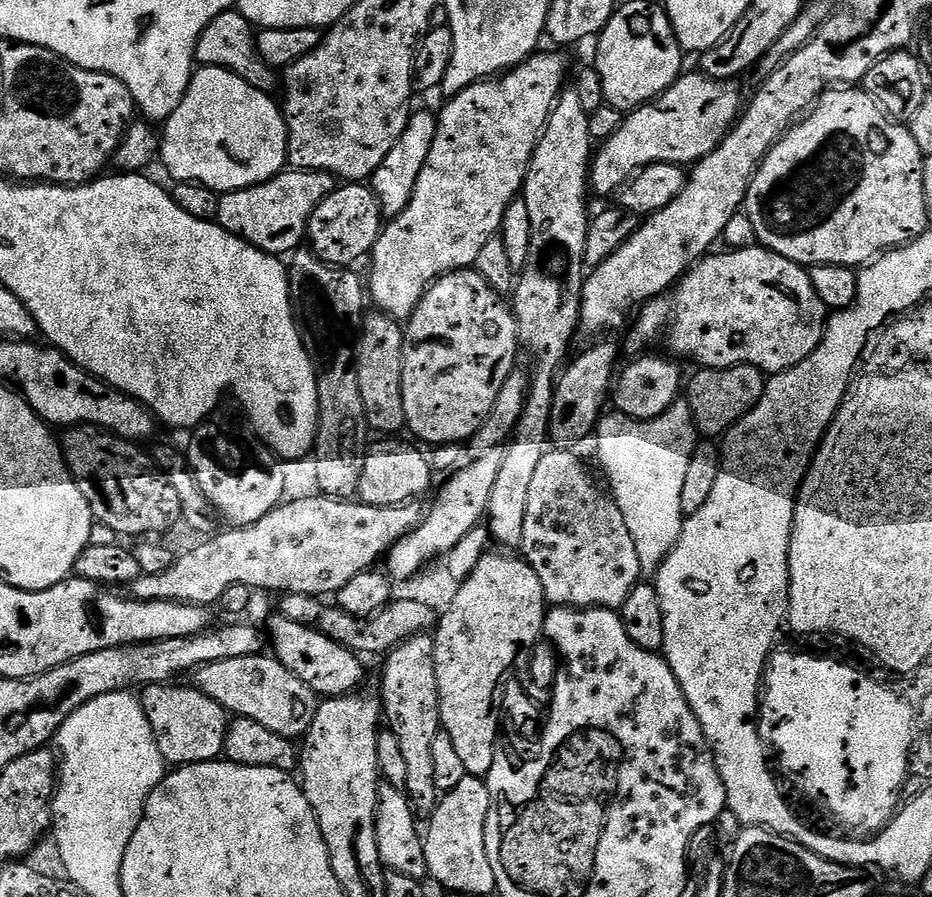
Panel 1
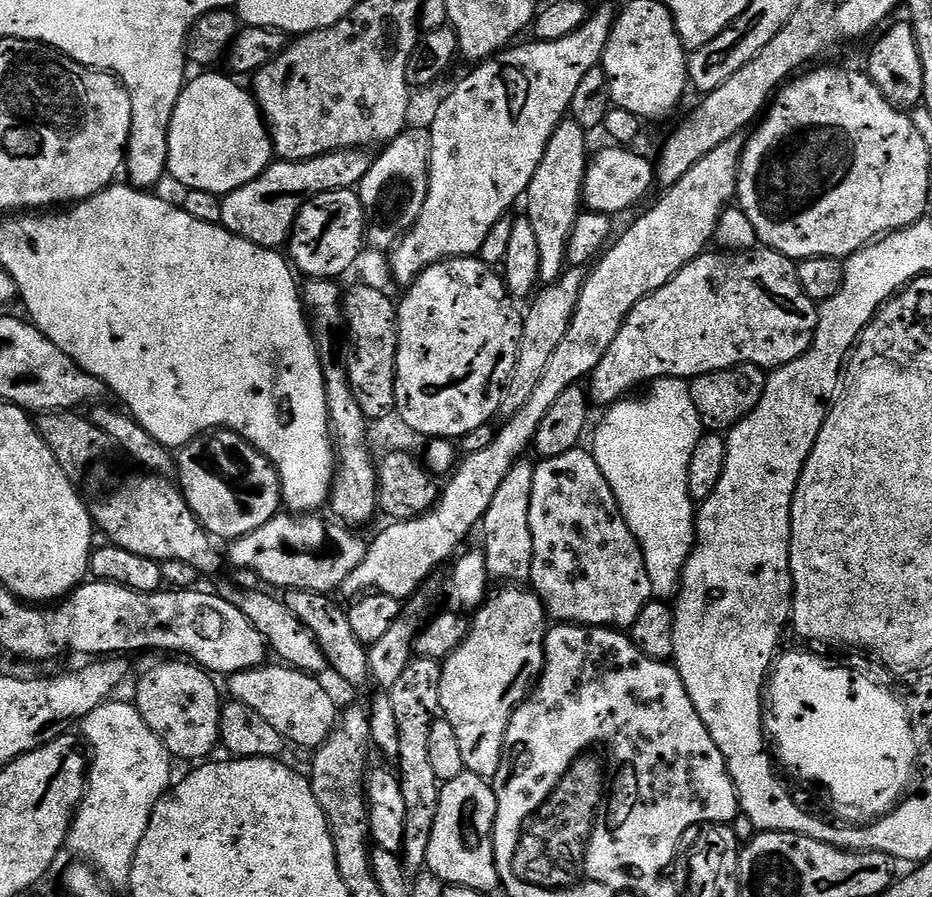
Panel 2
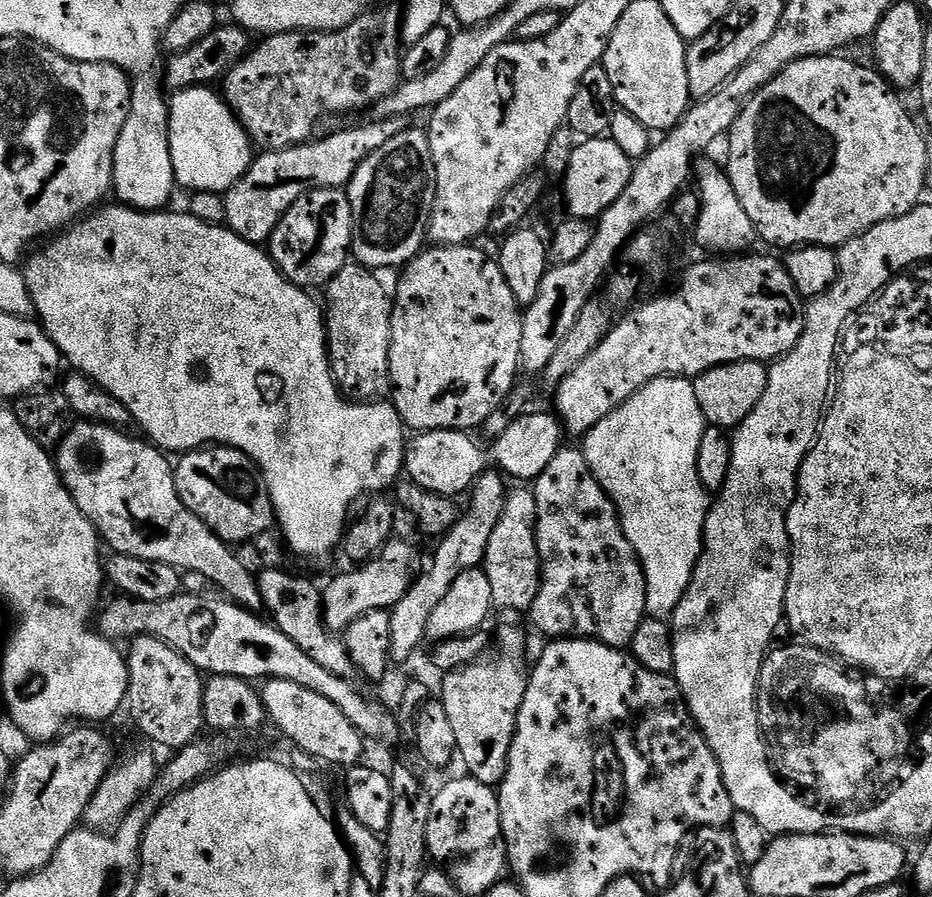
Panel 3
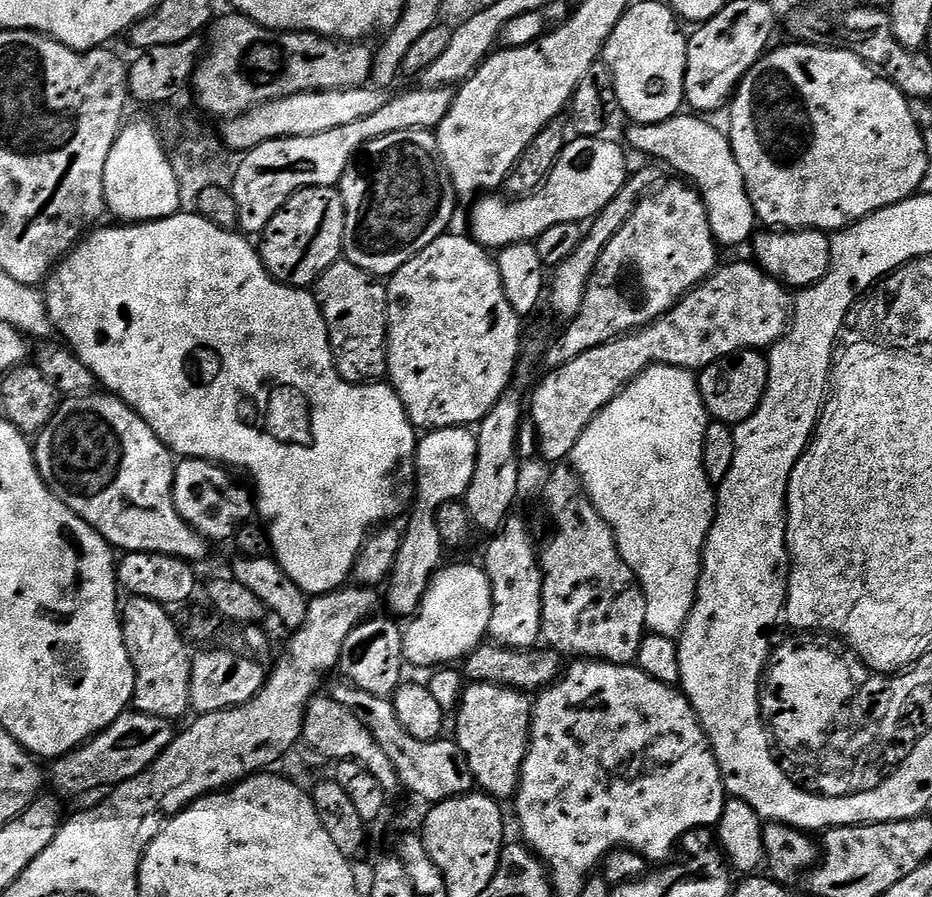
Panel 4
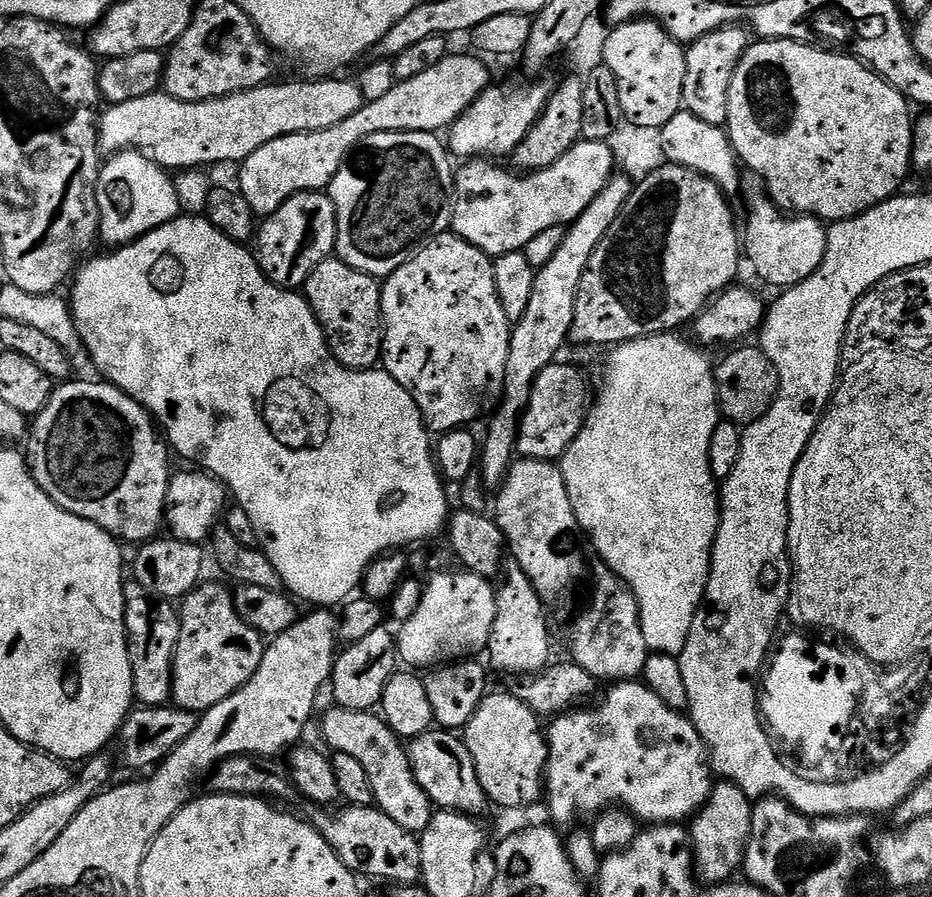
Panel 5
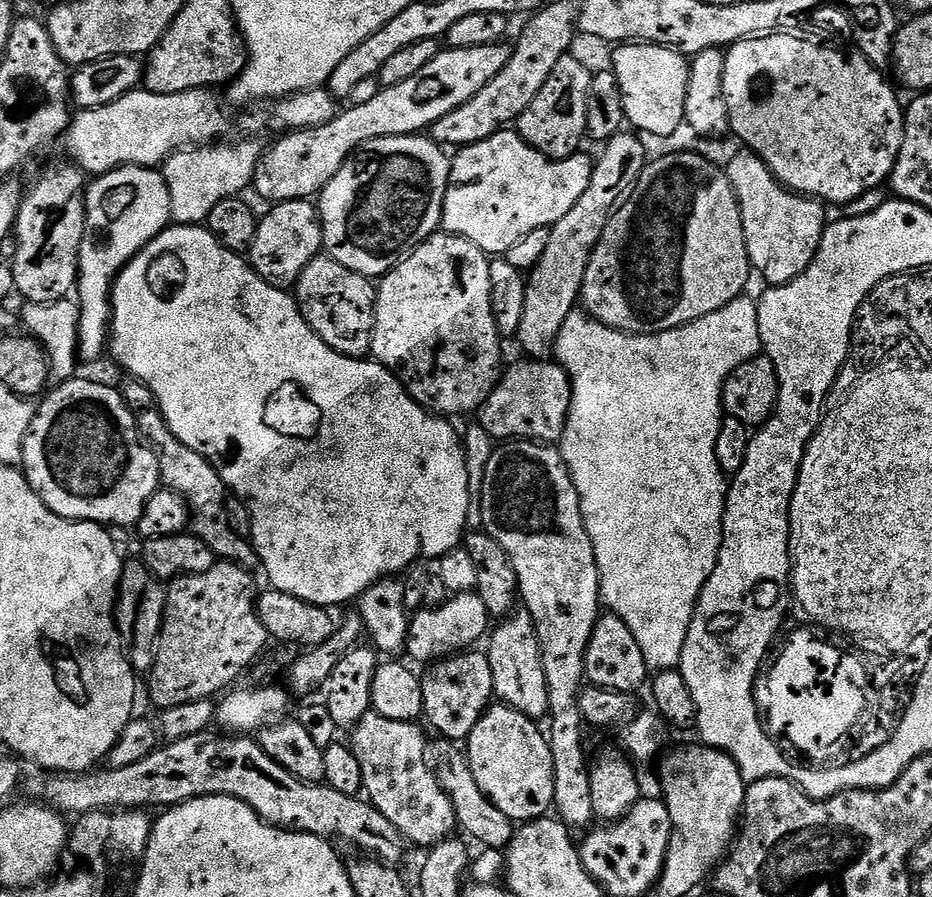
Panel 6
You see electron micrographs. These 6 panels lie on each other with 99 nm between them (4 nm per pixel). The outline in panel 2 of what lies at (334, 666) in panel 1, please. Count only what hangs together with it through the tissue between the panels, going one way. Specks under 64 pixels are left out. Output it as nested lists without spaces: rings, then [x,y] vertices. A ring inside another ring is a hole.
[[[228,588],[223,589],[222,595],[231,604],[238,606],[242,614],[246,614],[254,630],[258,630],[258,634],[262,634],[262,638],[268,643],[271,655],[280,659],[277,661],[283,662],[287,667],[297,668],[299,672],[327,673],[329,671],[328,659],[324,651],[316,645],[316,639],[309,634],[306,626],[302,626],[302,622],[298,622],[290,606],[286,606],[279,595],[268,592],[235,592],[234,589]],[[271,594],[276,596],[271,596]]]

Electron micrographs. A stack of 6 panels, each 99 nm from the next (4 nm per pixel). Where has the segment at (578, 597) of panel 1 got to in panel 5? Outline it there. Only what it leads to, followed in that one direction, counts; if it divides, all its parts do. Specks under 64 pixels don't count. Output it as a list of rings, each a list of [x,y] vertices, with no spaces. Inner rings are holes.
[[[597,563],[597,568],[590,572],[590,580],[592,576],[592,597],[588,600],[588,605],[584,608],[584,613],[577,618],[572,624],[572,656],[571,659],[578,666],[582,666],[582,670],[586,670],[586,674],[590,674],[598,682],[632,682],[637,678],[643,677],[644,667],[648,661],[650,650],[646,646],[646,634],[642,634],[642,622],[640,621],[640,603],[636,601],[636,596],[628,588],[628,584],[622,578],[618,578],[618,574],[614,574],[607,568],[604,563]]]

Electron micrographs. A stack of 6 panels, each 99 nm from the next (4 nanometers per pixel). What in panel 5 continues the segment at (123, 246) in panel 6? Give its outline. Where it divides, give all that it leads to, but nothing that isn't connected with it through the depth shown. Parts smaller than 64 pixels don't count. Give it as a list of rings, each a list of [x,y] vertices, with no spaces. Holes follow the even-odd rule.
[[[129,150],[117,152],[109,160],[112,161],[109,164],[107,161],[101,167],[96,183],[101,241],[112,244],[108,246],[132,244],[139,236],[145,236],[181,215],[180,199],[173,177],[149,156]]]

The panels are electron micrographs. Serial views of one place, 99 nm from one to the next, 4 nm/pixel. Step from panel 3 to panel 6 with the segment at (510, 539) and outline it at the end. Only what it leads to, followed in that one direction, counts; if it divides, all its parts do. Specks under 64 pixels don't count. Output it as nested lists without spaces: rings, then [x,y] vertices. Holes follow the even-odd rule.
[[[526,610],[501,619],[500,624],[491,629],[487,637],[486,655],[490,662],[490,674],[494,674],[494,696],[499,703],[526,714],[539,721],[548,716],[548,687],[542,662],[540,639],[536,637],[536,627],[532,615]]]

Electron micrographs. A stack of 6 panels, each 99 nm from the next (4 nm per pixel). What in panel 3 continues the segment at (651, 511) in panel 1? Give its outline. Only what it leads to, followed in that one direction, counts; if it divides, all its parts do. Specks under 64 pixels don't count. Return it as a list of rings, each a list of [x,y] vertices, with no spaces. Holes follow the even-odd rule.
[[[659,376],[635,392],[622,407],[602,418],[602,422],[591,428],[582,440],[586,462],[594,478],[598,478],[608,497],[616,503],[620,525],[624,527],[624,537],[632,544],[644,568],[648,591],[647,615],[662,621],[667,621],[682,602],[692,585],[692,576],[704,552],[704,527],[710,507],[710,494],[698,478],[698,442],[702,442],[705,427],[706,421],[698,406],[698,398],[694,398],[692,380]]]

